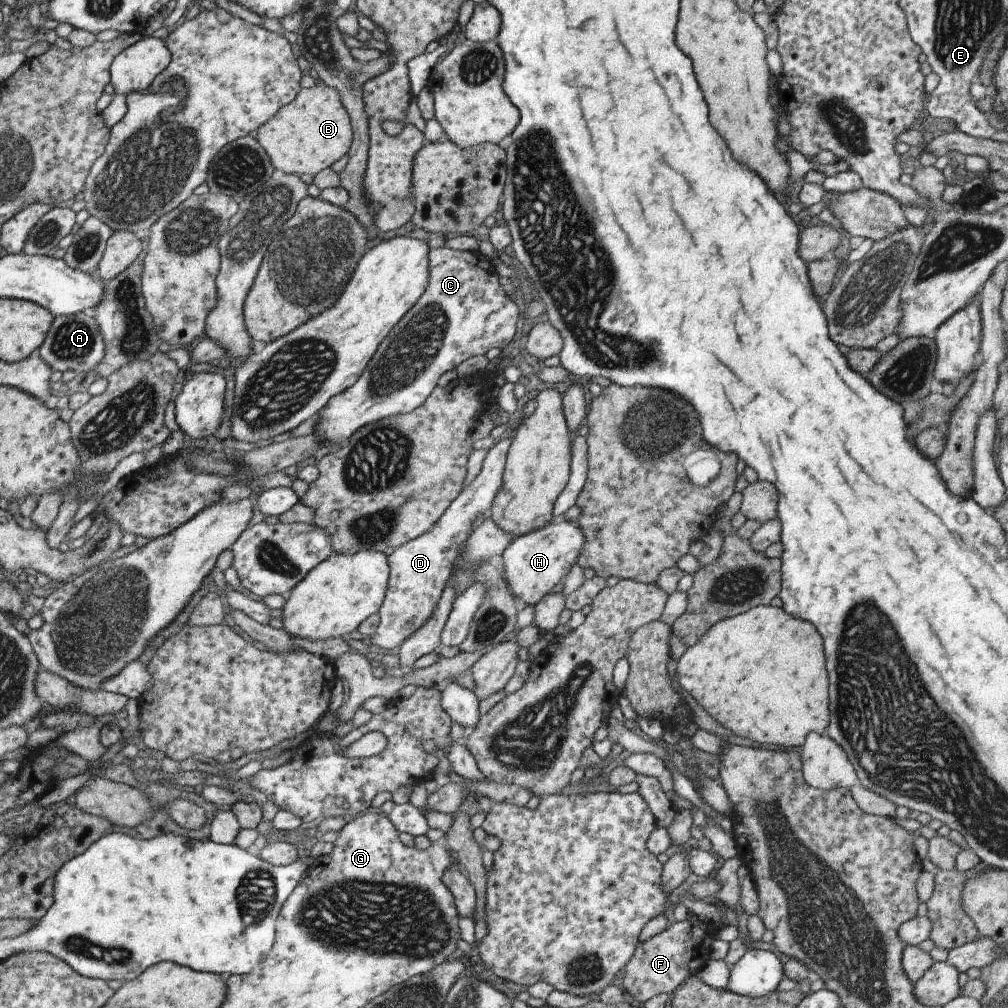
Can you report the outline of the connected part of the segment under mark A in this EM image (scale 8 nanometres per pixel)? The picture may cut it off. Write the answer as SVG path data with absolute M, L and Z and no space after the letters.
M90 313L59 315L54 317L50 330L36 351L48 366L58 372L74 370L77 373L92 372L105 355L105 342L98 321Z

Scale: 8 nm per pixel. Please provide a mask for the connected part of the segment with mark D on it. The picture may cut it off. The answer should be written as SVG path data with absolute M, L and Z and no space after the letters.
M513 437L500 440L487 451L481 472L467 488L462 489L458 498L446 509L432 529L396 547L395 551L387 556L389 585L384 602L378 609L380 623L370 644L376 646L379 654L396 652L403 642L430 618L453 572L458 547L470 536L473 520L480 513L488 513L496 493L503 488L507 452L512 439Z

